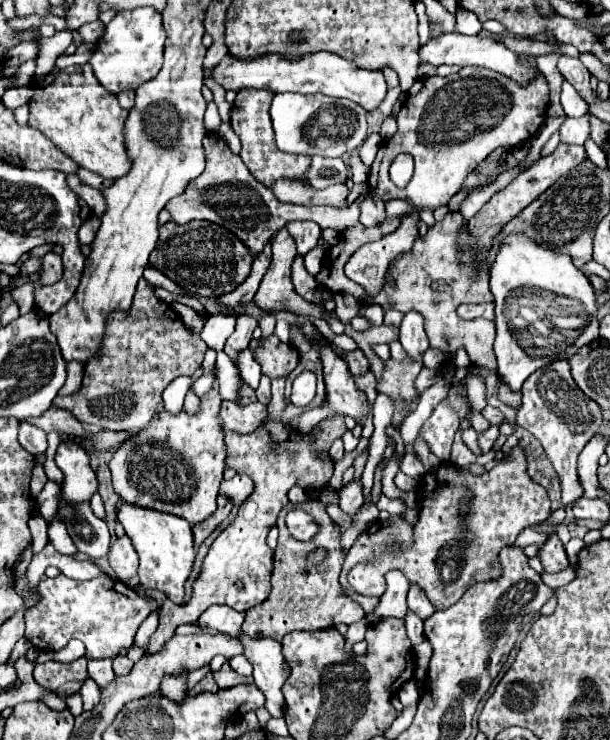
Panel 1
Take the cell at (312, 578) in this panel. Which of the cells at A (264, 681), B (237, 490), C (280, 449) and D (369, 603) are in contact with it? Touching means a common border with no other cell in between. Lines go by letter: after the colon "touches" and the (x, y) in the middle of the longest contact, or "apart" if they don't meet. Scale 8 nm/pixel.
A: touches (260, 638)
B: apart
C: touches (270, 584)
D: touches (359, 604)

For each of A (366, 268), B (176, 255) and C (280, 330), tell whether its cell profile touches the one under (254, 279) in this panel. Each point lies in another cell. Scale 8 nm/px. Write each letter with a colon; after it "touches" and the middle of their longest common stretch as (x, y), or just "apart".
A: apart
B: touches (241, 283)
C: apart

